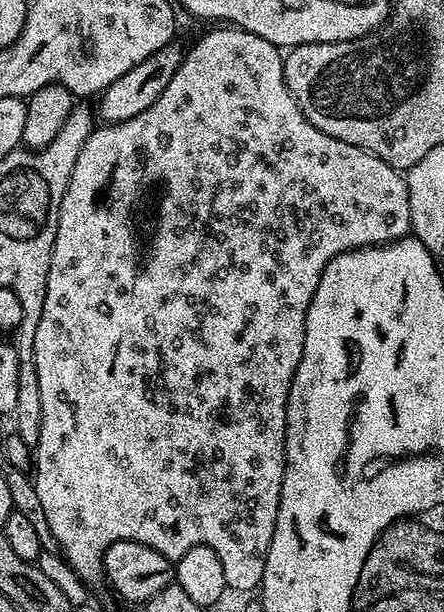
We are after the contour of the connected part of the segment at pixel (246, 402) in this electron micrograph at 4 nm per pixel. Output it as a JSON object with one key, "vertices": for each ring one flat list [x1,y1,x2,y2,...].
{"vertices":[[223,28,227,30,211,30,192,50,184,53,173,80,169,80,169,88,157,96,157,100,145,112,133,116,124,122,112,122,100,125,91,131,89,140,85,140,85,148,81,148,77,156,77,164,73,164,73,176,67,185,65,196,59,209,57,236,51,253,49,264,49,280,45,292,45,304,41,312,41,320,37,324,37,332,33,336,35,363,37,364,37,384,41,384,41,432,39,443,33,447,33,481,37,488,37,497,41,500,41,508,49,520,49,528,53,536,57,536,59,554,71,565,71,570,83,582,95,582,103,574,103,557,113,544,121,540,133,540,146,546,168,548,167,546,211,546,217,556,221,556,221,568,227,570,227,584,234,590,260,589,265,572,265,560,269,552,269,544,273,540,273,528,277,524,277,512,281,500,281,484,283,483,283,445,285,444,285,424,287,423,287,401,293,376,297,372,297,364,301,360,301,352,305,344,305,316,309,304,313,300,313,292,321,280,321,272,339,254,346,250,359,250,362,246,373,246,384,242,396,242,399,238,411,234,411,213,409,212,409,192,406,177,395,167,385,164,377,156,367,150,357,148,353,144,345,144,345,140,337,140,329,136,310,122,301,112,295,97,289,92,283,75,283,59,280,47,269,40,257,36,248,30]]}

